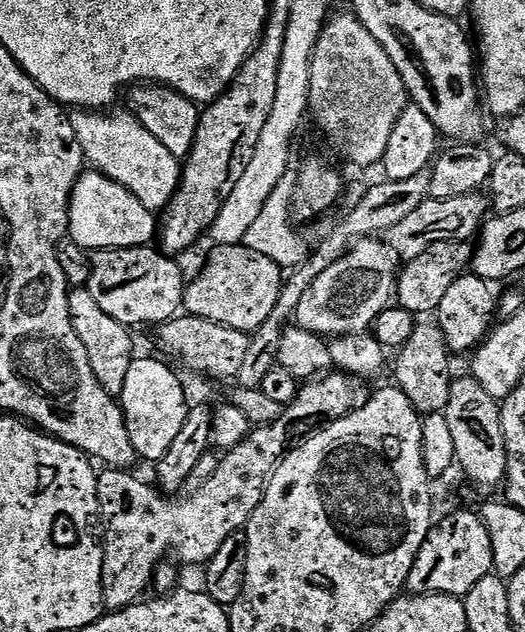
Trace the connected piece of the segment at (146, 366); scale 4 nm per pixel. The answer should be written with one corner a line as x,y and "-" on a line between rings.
134,358
131,369
127,369
127,381
123,381
119,396
131,445
142,460
151,461
158,461
171,448
191,408
189,403
185,404
185,391
177,380
178,372
168,362
157,359

